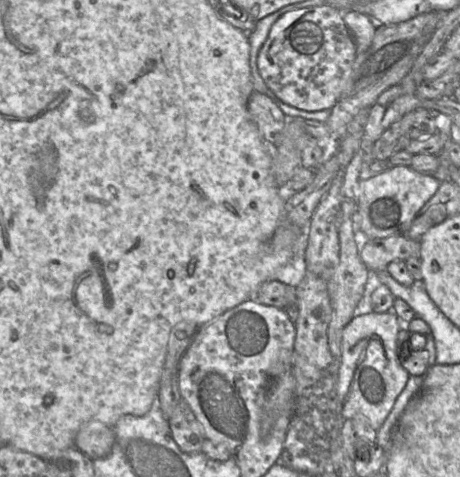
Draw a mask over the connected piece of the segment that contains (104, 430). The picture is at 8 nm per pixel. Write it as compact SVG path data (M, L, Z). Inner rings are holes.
M91 420L79 429L75 438L75 447L93 460L110 454L115 441L113 428Z

